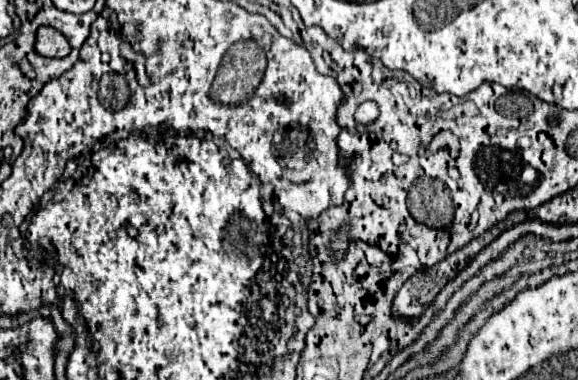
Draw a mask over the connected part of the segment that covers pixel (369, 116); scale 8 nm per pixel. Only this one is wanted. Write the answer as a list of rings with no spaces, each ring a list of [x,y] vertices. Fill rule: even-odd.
[[[373,100],[363,102],[363,104],[357,108],[357,112],[355,112],[355,120],[357,120],[359,124],[371,124],[371,122],[377,120],[377,116],[379,116],[379,106],[377,106],[377,102],[373,102]]]

